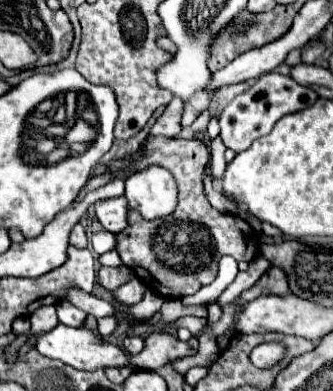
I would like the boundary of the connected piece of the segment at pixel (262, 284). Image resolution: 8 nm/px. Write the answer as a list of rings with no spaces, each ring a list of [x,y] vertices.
[[[272,265],[260,279],[254,287],[250,287],[248,291],[244,291],[240,295],[240,301],[252,301],[260,295],[286,295],[290,289],[288,289],[288,277],[286,277],[286,271],[282,267],[276,267]]]

